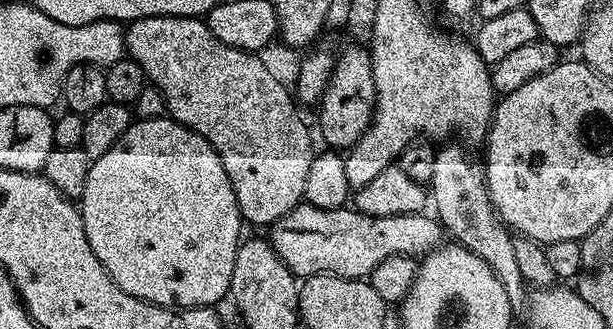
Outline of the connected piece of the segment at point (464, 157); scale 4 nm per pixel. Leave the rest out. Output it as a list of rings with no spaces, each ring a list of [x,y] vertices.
[[[461,144],[446,145],[436,152],[436,164],[432,170],[432,179],[428,182],[428,197],[432,202],[433,216],[455,242],[463,245],[472,255],[480,255],[488,267],[500,279],[504,291],[508,291],[511,310],[525,310],[528,305],[528,286],[520,275],[520,266],[516,264],[514,237],[511,230],[503,225],[490,202],[483,174],[474,166],[474,161],[465,153]]]

